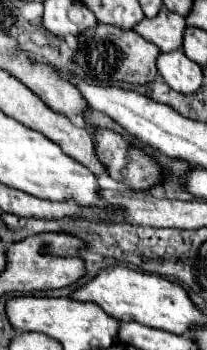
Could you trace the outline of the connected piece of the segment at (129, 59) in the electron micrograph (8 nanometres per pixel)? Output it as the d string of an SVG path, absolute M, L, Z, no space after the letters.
M99 23L77 37L79 49L73 53L73 63L77 63L83 73L93 81L93 85L111 85L125 81L131 85L147 85L157 77L157 55L161 53L153 43L145 41L139 33L131 29L117 29L115 25Z

